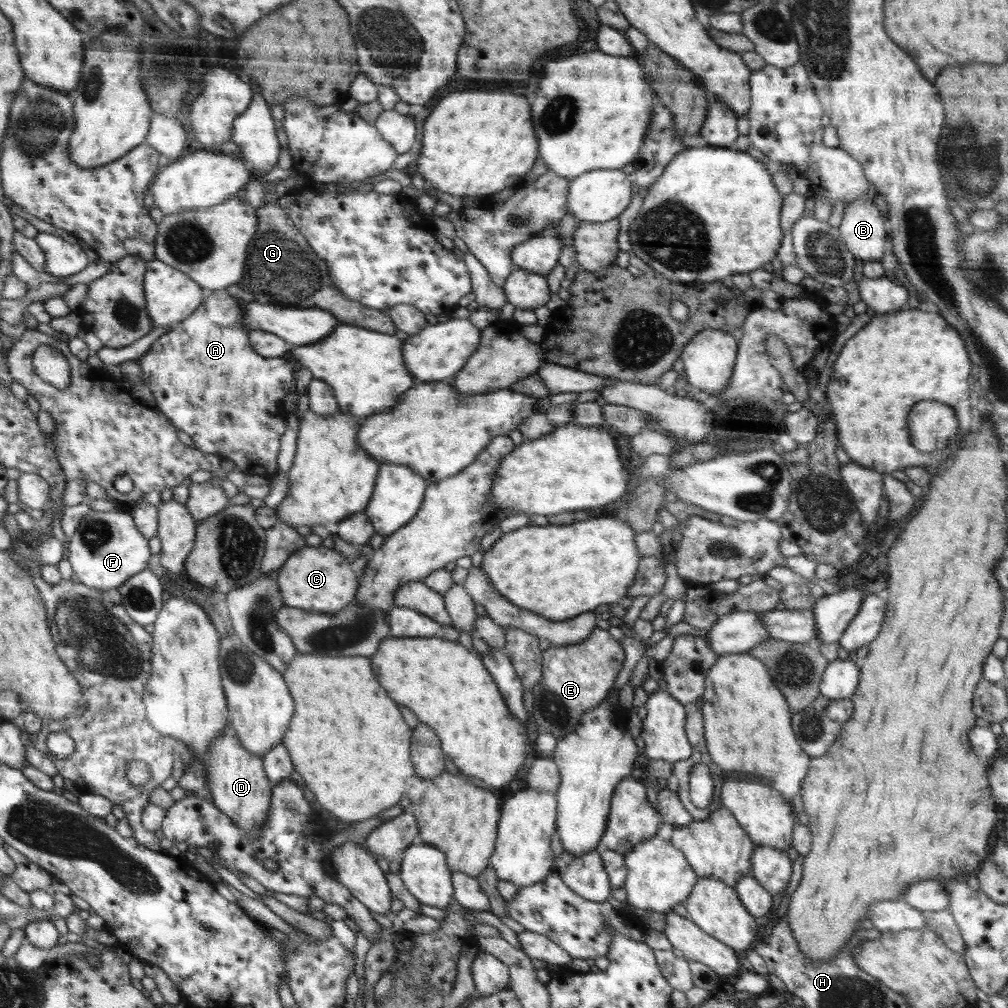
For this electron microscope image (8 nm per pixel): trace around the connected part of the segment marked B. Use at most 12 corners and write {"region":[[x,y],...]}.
{"region":[[867,194],[847,204],[839,233],[859,263],[884,256],[884,217]]}

